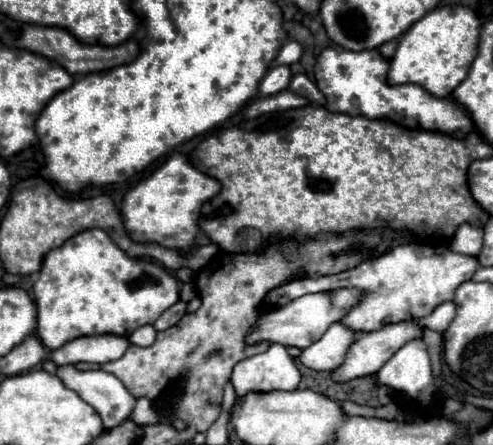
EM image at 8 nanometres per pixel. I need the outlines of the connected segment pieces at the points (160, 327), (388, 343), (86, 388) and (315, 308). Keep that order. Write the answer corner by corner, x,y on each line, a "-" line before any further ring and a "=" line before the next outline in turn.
177,301
173,307
169,307
157,321
155,321
155,329
157,331
165,331
165,329
169,329
169,327
173,327
175,323
179,323
181,321
181,317
187,313
185,311
185,307
187,307
187,303
183,303
183,301
=
405,321
385,325
379,331
363,333
363,337
359,335
351,343
345,361
331,373
333,381
345,383
355,377
377,373
383,367
383,363
395,355
399,347
403,347
411,339
421,337
421,333
421,327
417,327
413,321
=
61,365
55,375
101,415
105,429
117,427
133,411
135,397
111,373
101,369
79,371
75,365
=
339,289
339,291
331,291
331,293
303,295
303,297
295,299
293,303
287,303
285,307
261,313
257,323
249,329
245,343
255,345
261,341
269,341
269,343
281,343
285,347
305,349
307,345
315,343
327,331
329,325
337,323
359,301
359,295
361,293
357,289

